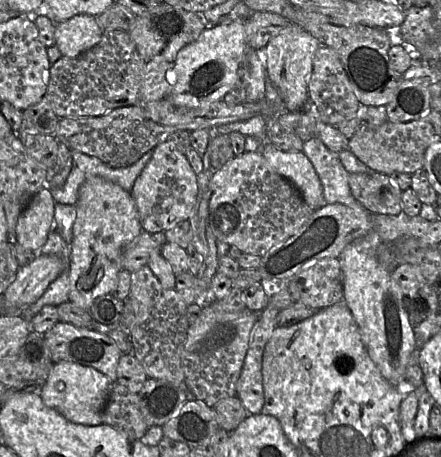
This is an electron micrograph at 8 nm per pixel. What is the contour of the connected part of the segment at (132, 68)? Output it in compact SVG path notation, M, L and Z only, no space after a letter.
M128 31L104 32L99 43L91 49L74 58L62 56L51 65L45 97L50 101L55 114L62 119L103 116L114 109L140 102L139 90L145 63Z

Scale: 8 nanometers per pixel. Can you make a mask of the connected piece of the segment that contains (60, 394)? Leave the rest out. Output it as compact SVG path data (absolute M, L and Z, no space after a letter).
M61 361L52 369L38 389L44 404L60 412L67 420L82 425L102 424L102 412L113 383L103 373L79 363Z

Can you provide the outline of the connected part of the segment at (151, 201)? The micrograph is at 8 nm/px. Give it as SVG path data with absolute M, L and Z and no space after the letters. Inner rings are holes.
M165 139L153 149L151 159L130 192L135 201L142 229L148 233L165 232L190 217L198 193L198 176L186 155L172 141Z

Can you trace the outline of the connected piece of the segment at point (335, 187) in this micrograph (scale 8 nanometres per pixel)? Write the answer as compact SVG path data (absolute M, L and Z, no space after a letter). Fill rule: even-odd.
M318 137L304 142L302 152L312 163L321 181L326 204L340 203L356 211L367 211L351 193L349 173L339 153L330 151Z

